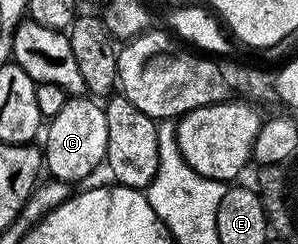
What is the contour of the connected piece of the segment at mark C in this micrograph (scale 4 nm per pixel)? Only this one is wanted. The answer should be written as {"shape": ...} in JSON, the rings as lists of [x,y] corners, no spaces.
{"shape":[[[79,94],[69,98],[45,128],[45,168],[56,180],[72,182],[94,174],[106,161],[109,146],[109,129],[105,127],[104,105]]]}

